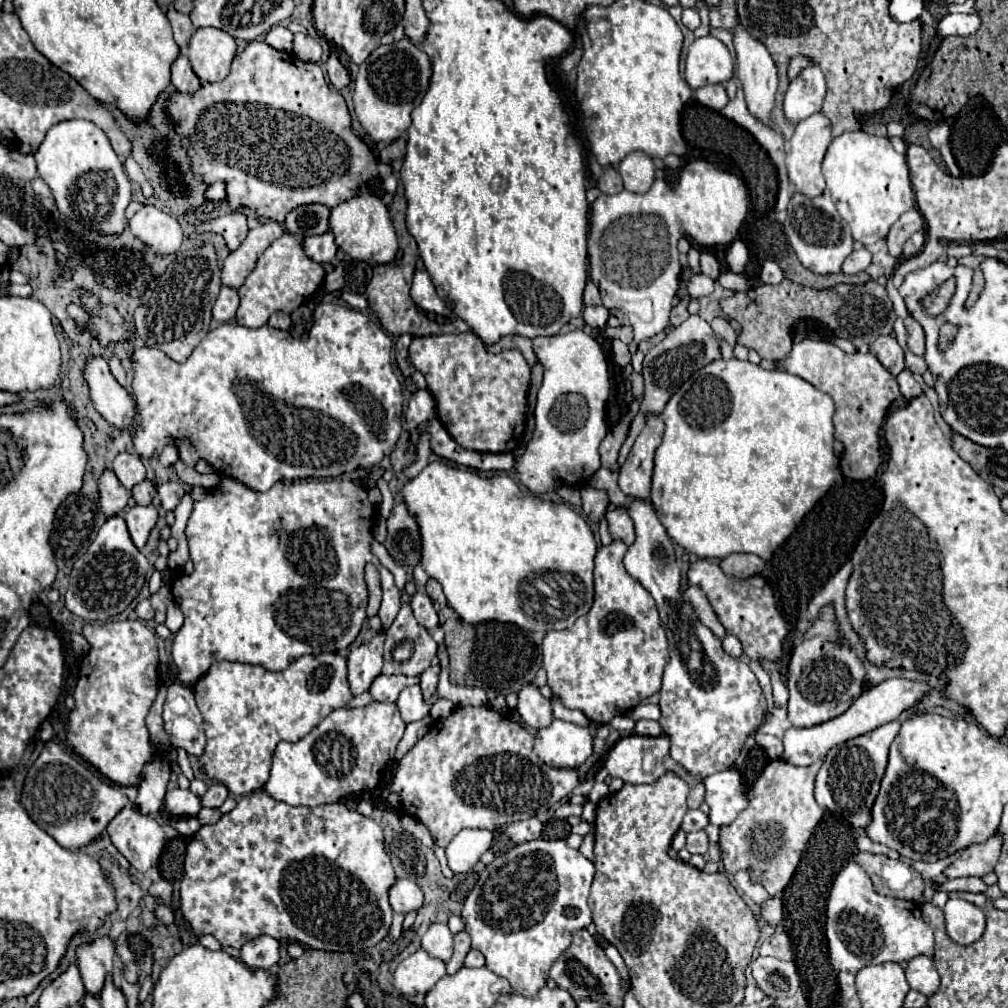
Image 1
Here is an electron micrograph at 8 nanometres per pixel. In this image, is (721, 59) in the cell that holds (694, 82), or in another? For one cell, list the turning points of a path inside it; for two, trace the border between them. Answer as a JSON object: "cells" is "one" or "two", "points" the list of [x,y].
{"cells":"one","points":[[711,62]]}

